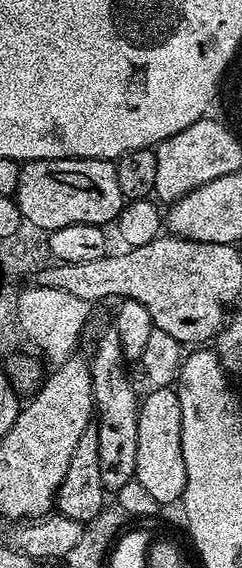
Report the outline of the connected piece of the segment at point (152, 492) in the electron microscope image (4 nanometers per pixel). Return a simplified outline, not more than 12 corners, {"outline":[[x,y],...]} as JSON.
{"outline":[[172,386],[137,409],[137,483],[159,505],[182,498],[181,410]]}

